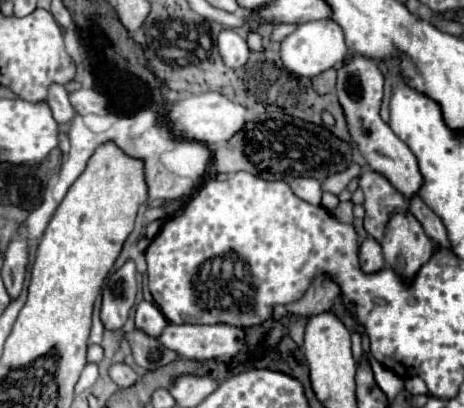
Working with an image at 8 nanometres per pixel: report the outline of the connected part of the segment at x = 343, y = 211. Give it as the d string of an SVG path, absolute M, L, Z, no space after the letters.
M340 203L336 209L334 209L334 217L338 221L344 221L344 223L352 223L352 203Z

